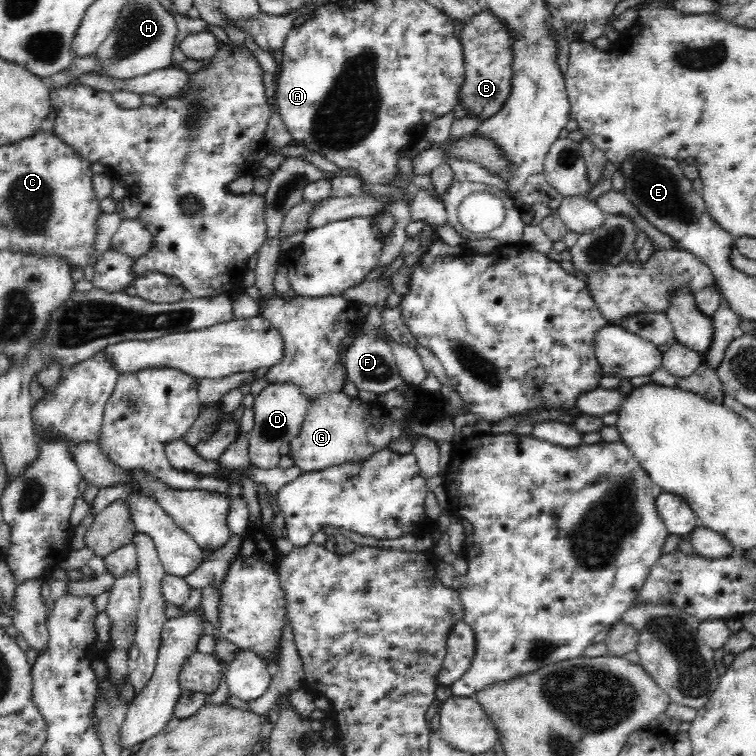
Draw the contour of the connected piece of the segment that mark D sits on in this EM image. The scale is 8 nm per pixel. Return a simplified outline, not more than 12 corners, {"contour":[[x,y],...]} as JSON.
{"contour":[[292,383],[255,396],[249,460],[278,467],[300,432],[308,397]]}

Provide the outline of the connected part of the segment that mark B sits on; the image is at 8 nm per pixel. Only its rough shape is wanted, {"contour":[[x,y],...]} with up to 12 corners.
{"contour":[[484,8],[462,30],[459,99],[486,120],[505,104],[513,34]]}

